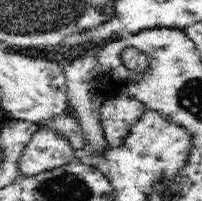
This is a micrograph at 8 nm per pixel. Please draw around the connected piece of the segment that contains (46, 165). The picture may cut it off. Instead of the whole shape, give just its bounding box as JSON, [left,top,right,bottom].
[18,129,77,178]

